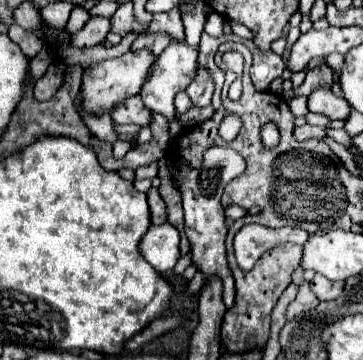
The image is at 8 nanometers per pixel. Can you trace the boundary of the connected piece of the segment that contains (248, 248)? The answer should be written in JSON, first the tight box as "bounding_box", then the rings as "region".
{"bounding_box":[234,224,308,272],"region":[[[248,224],[234,238],[236,260],[238,260],[238,266],[248,272],[258,262],[258,256],[262,256],[266,250],[270,250],[282,242],[304,244],[306,240],[308,240],[308,232],[302,228],[286,226],[280,230],[270,230],[260,224]]]}

